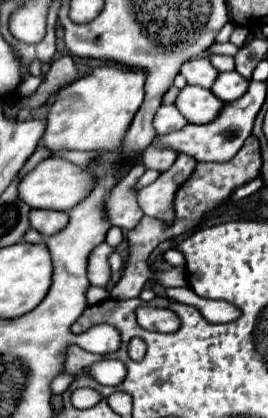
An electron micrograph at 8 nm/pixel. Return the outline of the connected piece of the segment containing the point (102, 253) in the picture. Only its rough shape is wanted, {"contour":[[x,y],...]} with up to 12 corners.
{"contour":[[97,245],[87,259],[91,285],[109,281],[109,253],[113,247]]}

